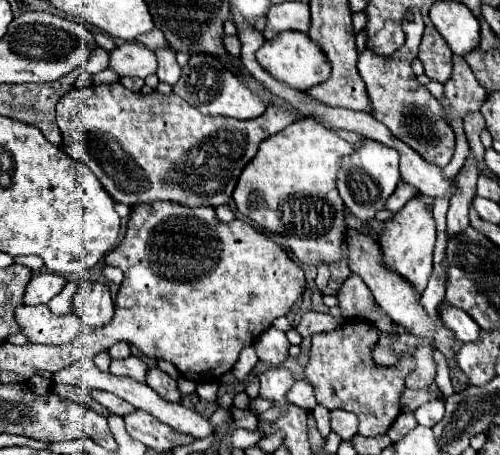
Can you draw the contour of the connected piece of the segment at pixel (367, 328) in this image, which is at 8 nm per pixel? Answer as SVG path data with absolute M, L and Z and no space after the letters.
M364 319L344 321L330 333L312 337L310 361L304 369L304 379L314 385L318 405L326 409L352 411L358 417L358 433L364 437L384 435L400 415L400 397L406 389L404 377L412 373L412 357L400 357L396 365L384 367L372 361L372 345L380 337L380 329Z

